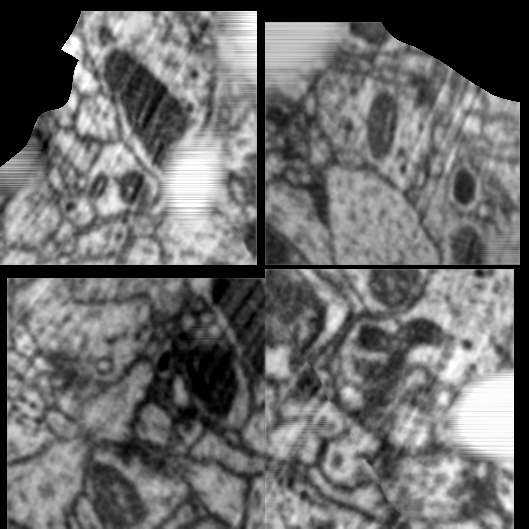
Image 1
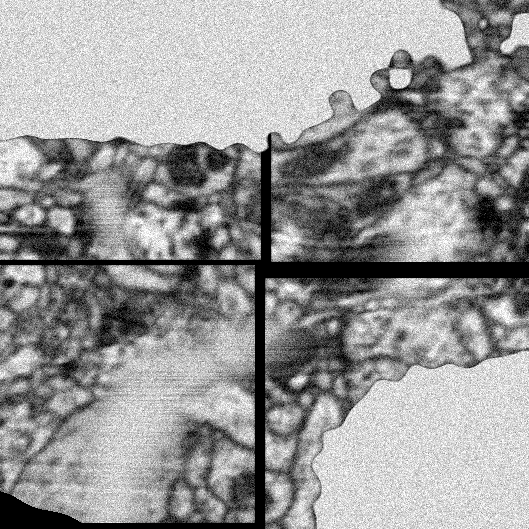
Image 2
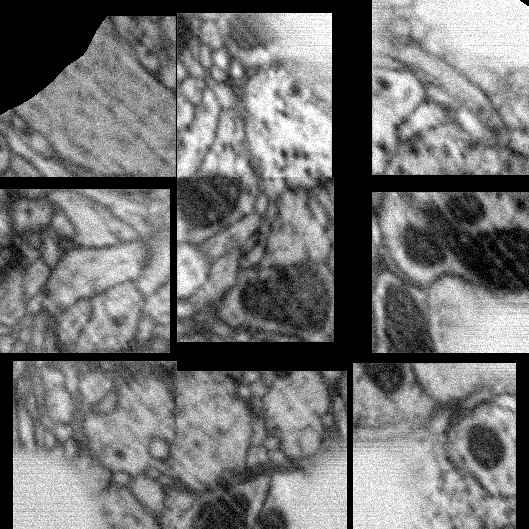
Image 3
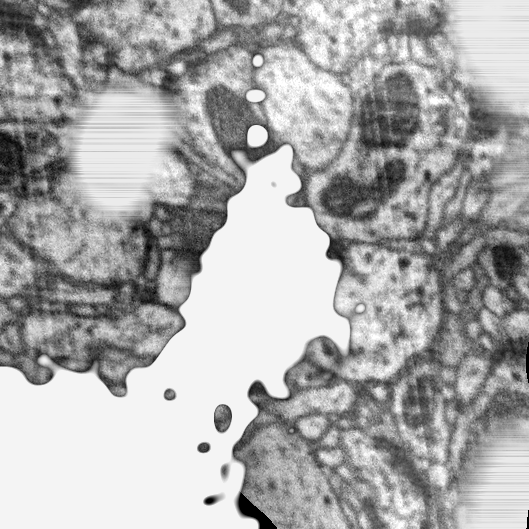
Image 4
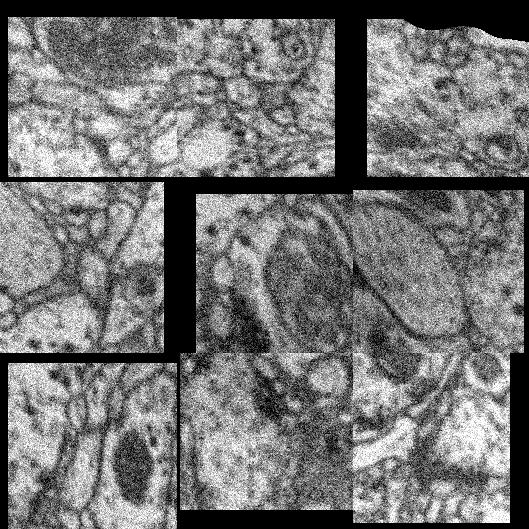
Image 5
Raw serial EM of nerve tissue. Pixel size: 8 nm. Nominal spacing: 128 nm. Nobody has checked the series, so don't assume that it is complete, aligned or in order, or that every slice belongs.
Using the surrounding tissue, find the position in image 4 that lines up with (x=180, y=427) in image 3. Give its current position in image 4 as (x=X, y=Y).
(x=61, y=248)

